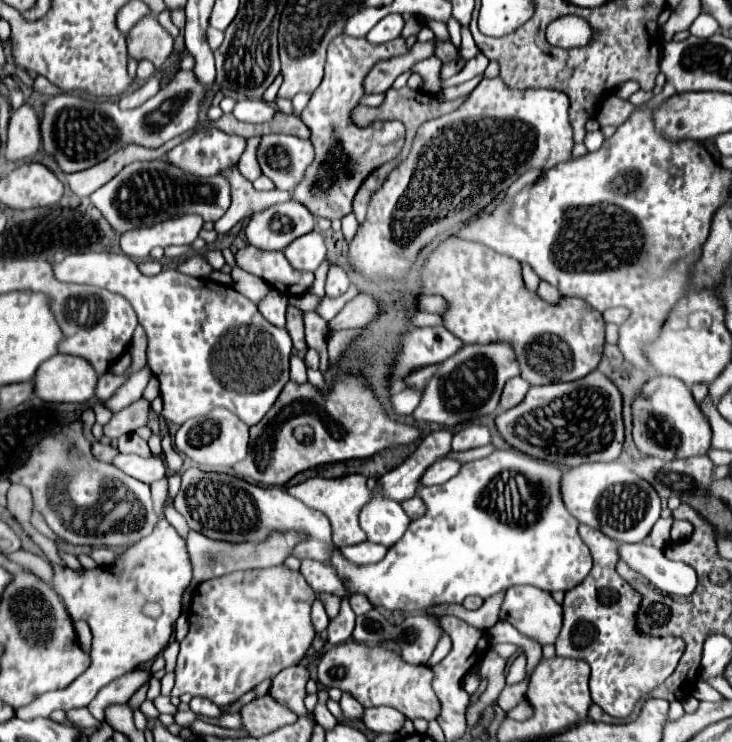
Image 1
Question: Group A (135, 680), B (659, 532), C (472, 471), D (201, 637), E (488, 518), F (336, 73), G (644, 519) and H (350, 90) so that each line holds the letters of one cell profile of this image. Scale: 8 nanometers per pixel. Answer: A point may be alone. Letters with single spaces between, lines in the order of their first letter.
A
B
C E
D
F H
G

